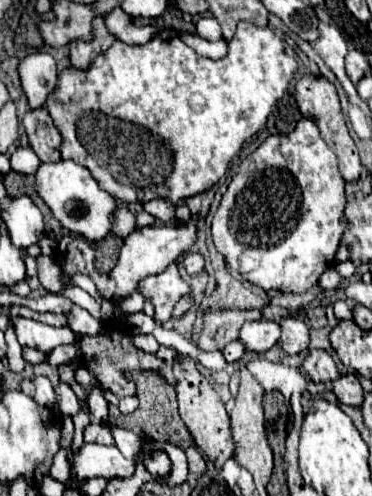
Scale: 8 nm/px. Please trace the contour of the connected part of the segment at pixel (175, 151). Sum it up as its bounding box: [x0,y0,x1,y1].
[47,22,297,204]

